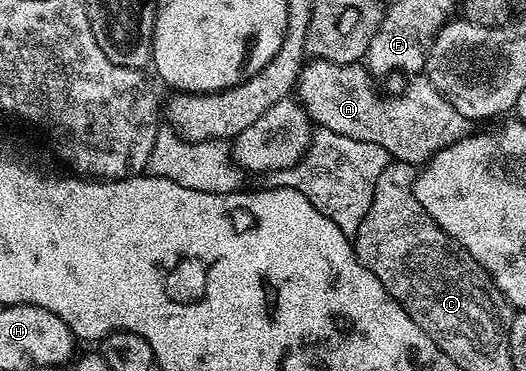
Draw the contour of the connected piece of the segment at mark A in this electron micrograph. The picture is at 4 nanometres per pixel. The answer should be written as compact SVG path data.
M310 59L298 74L296 98L310 117L311 124L332 129L356 141L380 145L391 160L411 165L425 165L440 149L471 134L471 120L466 119L425 77L414 77L399 99L381 99L374 92L375 80L365 66Z

